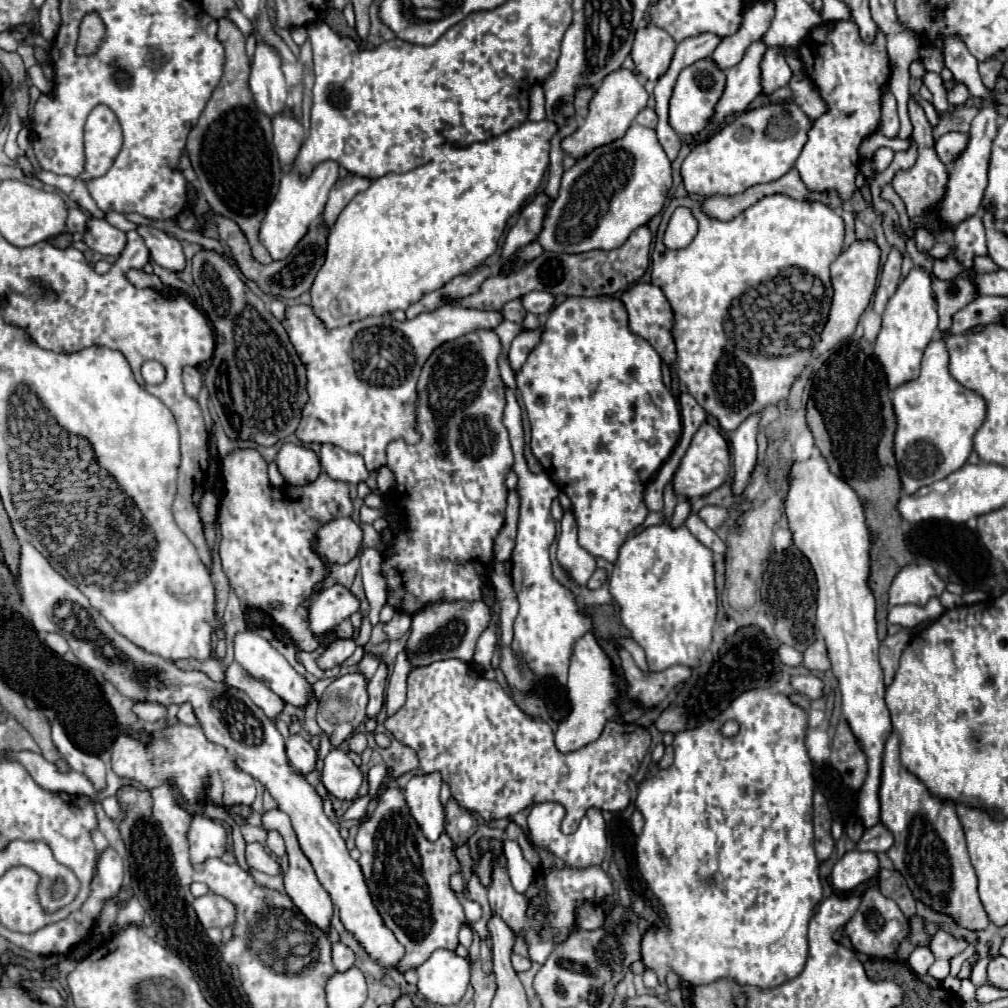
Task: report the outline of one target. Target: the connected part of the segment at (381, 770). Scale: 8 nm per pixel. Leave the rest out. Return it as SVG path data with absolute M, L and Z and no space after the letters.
M384 765L371 767L368 772L368 792L370 792L370 796L374 796L374 794L376 794L378 786L382 784L382 778L385 778L386 774L387 769Z

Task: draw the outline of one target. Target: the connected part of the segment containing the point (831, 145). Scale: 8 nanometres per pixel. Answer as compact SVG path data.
M852 20L822 22L800 40L798 56L806 76L828 108L808 130L808 142L796 162L796 170L810 190L838 190L842 200L848 200L856 190L854 178L860 168L860 144L880 126L880 98L890 78L886 34L878 30L874 44L866 44Z

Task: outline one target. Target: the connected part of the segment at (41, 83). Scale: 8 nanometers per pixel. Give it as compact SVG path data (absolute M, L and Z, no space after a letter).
M36 64L36 66L32 66L32 68L28 68L28 76L30 76L30 80L32 80L32 84L40 90L40 92L44 92L44 94L48 94L50 90L52 90L52 80L48 80L46 76L44 76L44 72L42 72L42 66L40 64Z

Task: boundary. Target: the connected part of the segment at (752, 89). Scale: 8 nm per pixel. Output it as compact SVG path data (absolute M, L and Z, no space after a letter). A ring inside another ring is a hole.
M762 40L754 42L744 54L742 62L726 70L726 88L714 108L710 126L722 124L728 116L742 114L760 94L760 60L764 52L766 46L762 44Z

